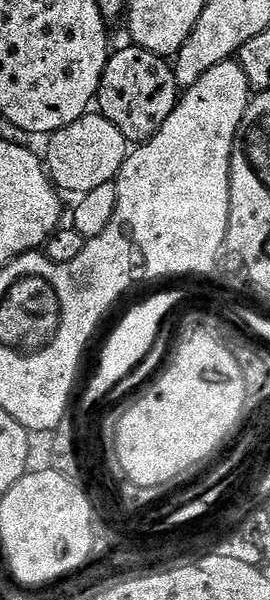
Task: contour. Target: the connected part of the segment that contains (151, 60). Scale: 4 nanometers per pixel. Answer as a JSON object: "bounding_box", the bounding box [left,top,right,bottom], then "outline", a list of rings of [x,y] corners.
{"bounding_box":[95,44,178,143],"outline":[[[128,44],[125,50],[120,50],[117,54],[115,51],[109,57],[106,68],[102,72],[100,90],[95,96],[95,101],[98,103],[99,113],[103,114],[106,120],[110,120],[110,124],[114,124],[114,128],[118,128],[118,132],[122,132],[122,136],[128,143],[146,143],[157,134],[162,128],[162,124],[166,124],[170,112],[174,112],[176,107],[178,87],[175,69],[154,52],[146,52],[140,46]]]}

